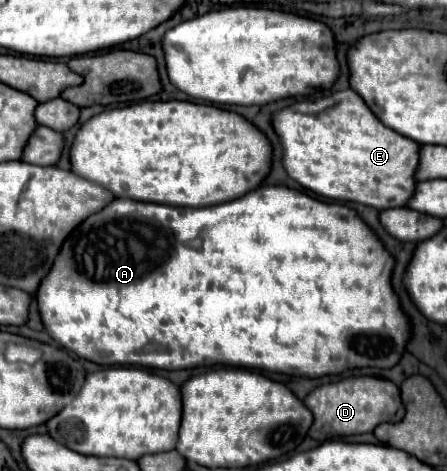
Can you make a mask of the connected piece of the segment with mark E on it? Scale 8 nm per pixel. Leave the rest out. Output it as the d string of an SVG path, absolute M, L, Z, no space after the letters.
M348 89L336 91L334 95L294 103L278 113L274 113L274 129L284 145L284 167L288 175L302 187L336 201L354 201L370 205L374 209L394 209L406 207L412 189L416 189L416 165L420 155L420 143L396 133L394 129L380 123L380 119L366 107L364 99Z

